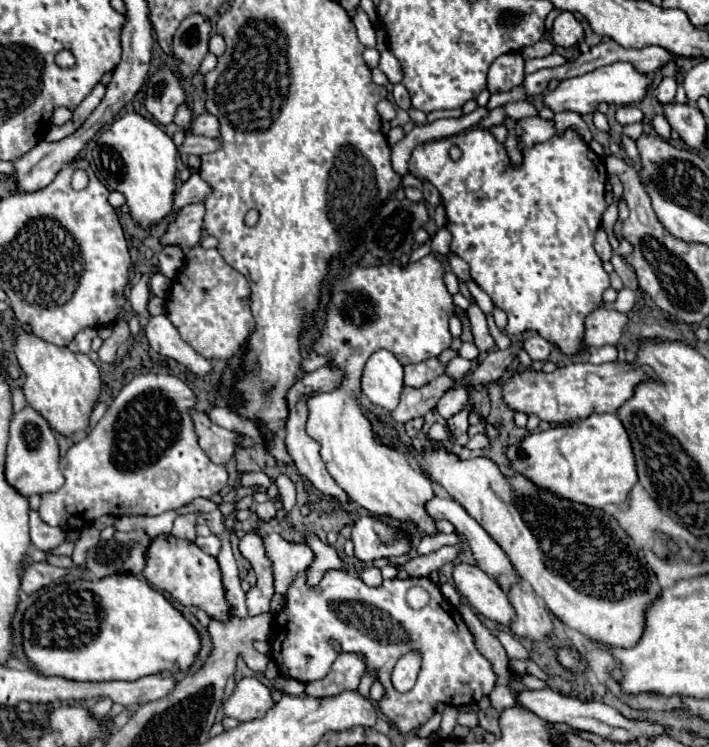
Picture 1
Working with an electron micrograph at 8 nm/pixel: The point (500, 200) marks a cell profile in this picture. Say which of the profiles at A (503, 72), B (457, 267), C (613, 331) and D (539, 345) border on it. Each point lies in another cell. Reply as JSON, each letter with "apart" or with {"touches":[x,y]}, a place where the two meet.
{"A":"apart","B":{"touches":[463,260]},"C":{"touches":[583,325]},"D":{"touches":[540,335]}}

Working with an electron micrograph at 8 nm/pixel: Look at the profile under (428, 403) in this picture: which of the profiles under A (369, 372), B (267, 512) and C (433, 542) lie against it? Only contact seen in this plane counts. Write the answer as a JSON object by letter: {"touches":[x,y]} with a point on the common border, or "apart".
{"A":{"touches":[398,400]},"B":"apart","C":"apart"}

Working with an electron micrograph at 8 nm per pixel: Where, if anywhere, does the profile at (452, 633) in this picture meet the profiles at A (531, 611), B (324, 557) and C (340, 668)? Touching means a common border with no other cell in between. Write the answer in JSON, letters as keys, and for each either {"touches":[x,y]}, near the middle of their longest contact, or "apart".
{"A":"apart","B":{"touches":[321,576]},"C":{"touches":[357,653]}}

